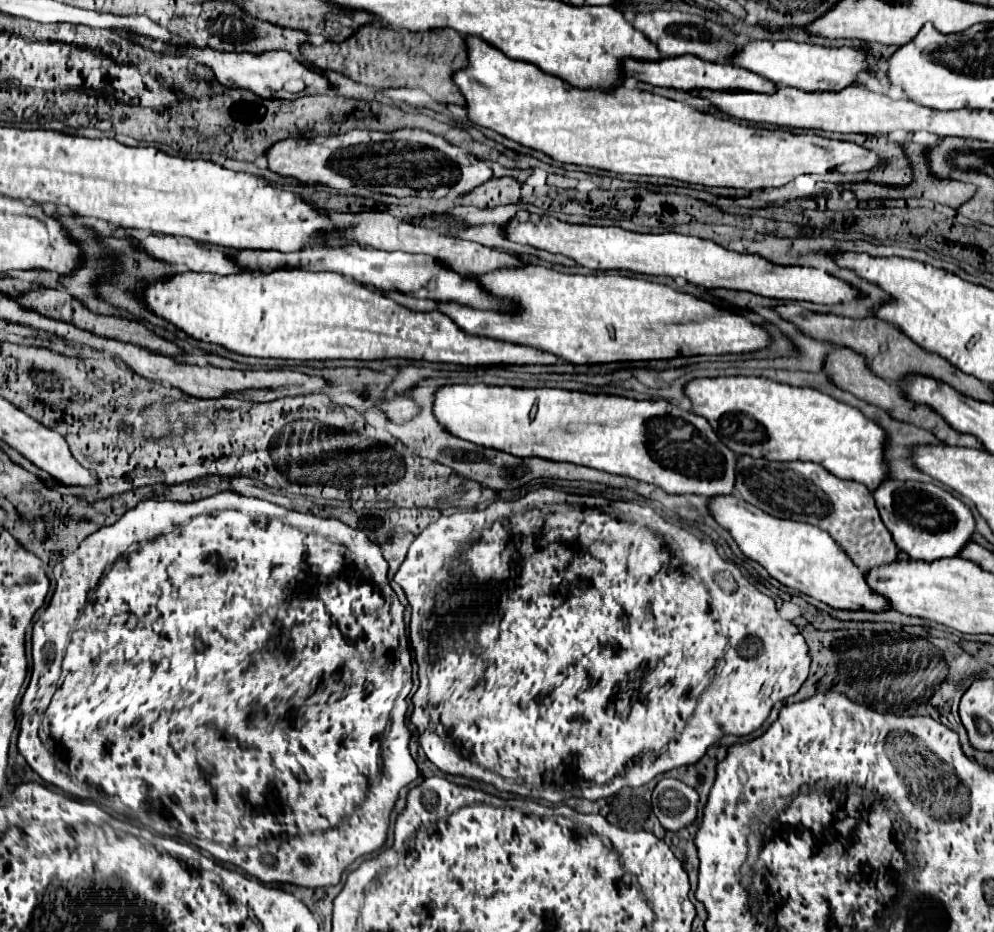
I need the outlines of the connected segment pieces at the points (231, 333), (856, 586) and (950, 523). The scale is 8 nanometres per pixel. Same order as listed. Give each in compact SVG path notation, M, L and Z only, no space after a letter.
M272 271L242 275L214 275L214 273L178 273L166 283L154 283L148 289L138 289L138 295L146 301L150 311L194 339L224 345L226 349L248 357L274 357L274 359L412 359L430 363L452 363L464 367L494 367L494 365L556 365L560 359L552 353L524 347L516 343L504 343L490 337L468 335L454 321L440 311L420 313L398 305L396 301L376 293L350 277L338 273L312 273L312 271Z
M736 495L710 499L710 511L714 519L732 533L740 551L758 561L782 585L798 589L832 609L872 613L890 609L890 601L868 587L866 571L858 569L848 553L826 531L800 521L776 519Z
M886 479L886 483L874 491L874 501L896 545L918 561L958 557L976 533L976 519L970 507L956 499L950 491L932 483Z

